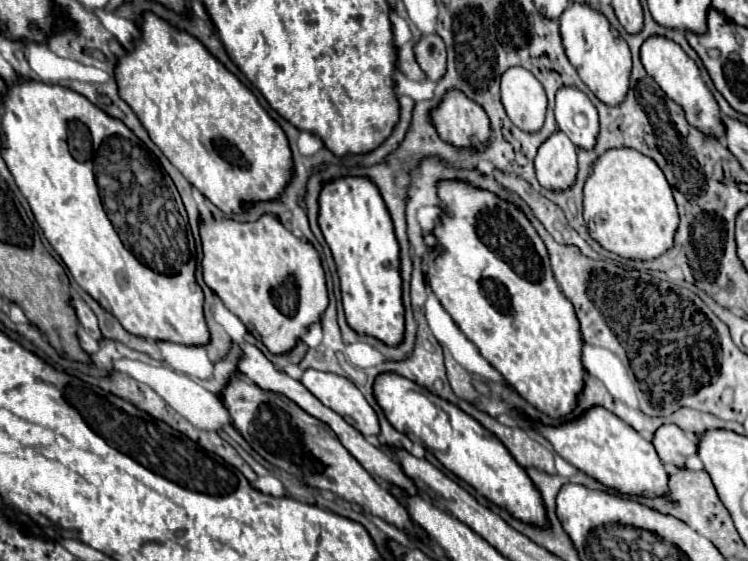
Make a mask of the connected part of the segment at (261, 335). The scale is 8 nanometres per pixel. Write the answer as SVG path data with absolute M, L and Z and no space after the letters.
M264 214L254 224L240 224L230 218L220 218L212 222L200 220L200 236L204 250L202 270L206 284L216 292L224 306L244 322L250 334L256 334L256 338L272 354L288 354L308 330L308 326L318 322L328 308L326 278L314 246L306 240L296 238L270 214Z

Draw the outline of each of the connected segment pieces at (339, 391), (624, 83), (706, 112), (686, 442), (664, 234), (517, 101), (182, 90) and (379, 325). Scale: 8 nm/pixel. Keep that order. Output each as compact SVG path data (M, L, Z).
M306 370L300 380L324 406L338 412L350 426L360 430L366 438L380 432L380 422L374 408L366 402L364 394L344 376Z
M570 4L560 16L560 34L568 60L578 70L578 76L590 92L594 92L594 96L608 106L620 106L626 98L626 90L630 88L632 56L628 44L610 26L606 16L588 4Z
M652 36L642 44L642 64L646 68L646 72L658 82L658 86L666 92L668 98L672 98L676 104L682 106L686 120L690 122L690 126L694 126L696 130L702 130L704 134L714 136L716 140L722 140L726 134L726 126L722 122L722 114L720 108L712 96L712 92L706 88L704 80L700 78L700 70L694 64L692 58L686 56L686 52L672 40L668 38L660 38L660 36Z
M664 424L654 436L654 448L668 468L684 468L686 458L698 452L698 446L678 426Z
M632 148L608 150L598 158L584 186L584 220L604 250L632 260L654 260L670 250L680 222L664 172L652 158Z
M514 66L502 76L502 104L506 114L522 132L538 132L546 118L546 92L536 76Z
M146 12L142 38L118 60L116 82L152 142L224 214L240 214L248 202L272 202L284 194L294 174L284 130L194 36Z
M368 178L332 180L320 194L318 222L338 268L342 304L350 328L388 346L402 344L404 302L400 246L394 236L392 218L378 188Z

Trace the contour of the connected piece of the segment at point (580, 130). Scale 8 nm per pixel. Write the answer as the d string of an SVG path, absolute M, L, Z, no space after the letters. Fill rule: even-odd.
M570 86L560 88L556 94L554 112L556 112L558 128L578 148L592 150L596 146L596 138L600 132L598 112L584 92Z

